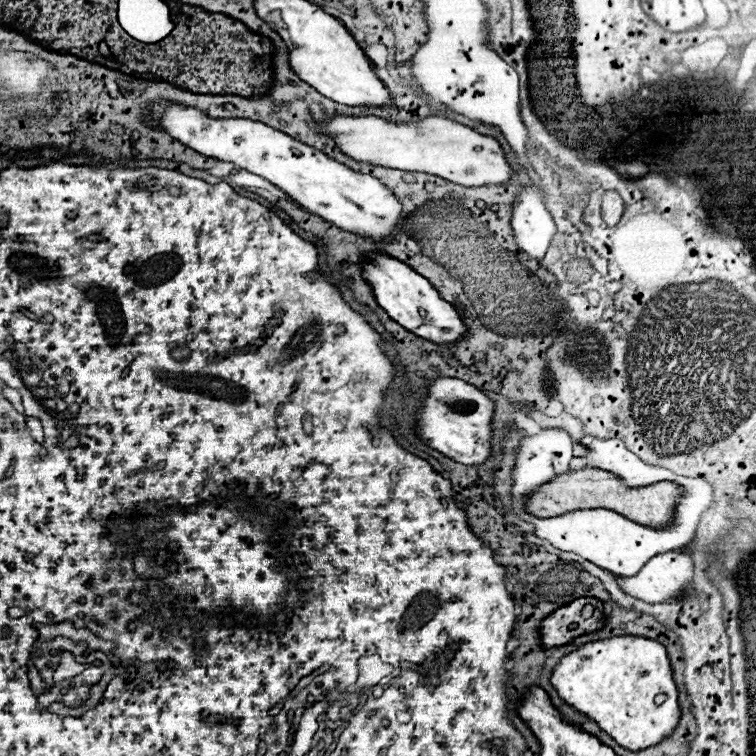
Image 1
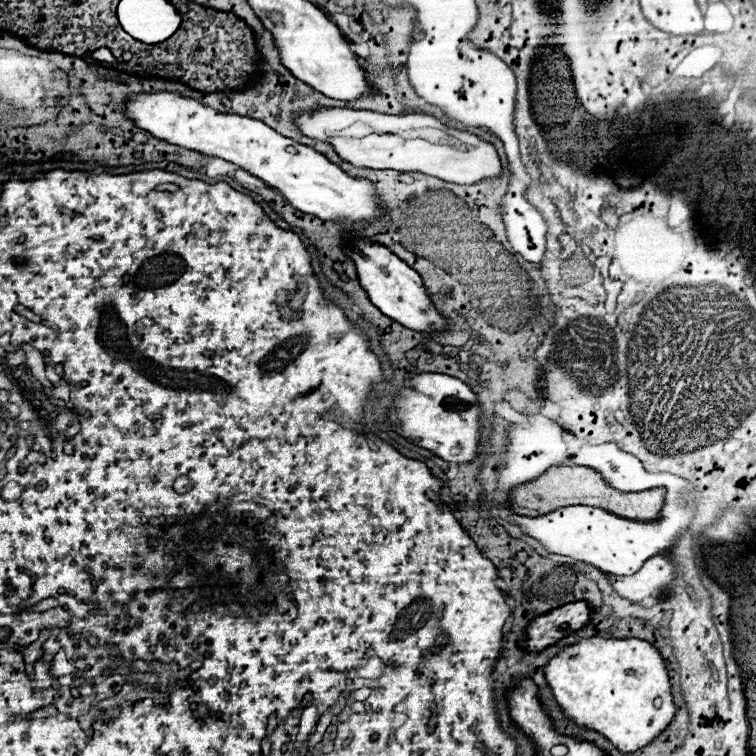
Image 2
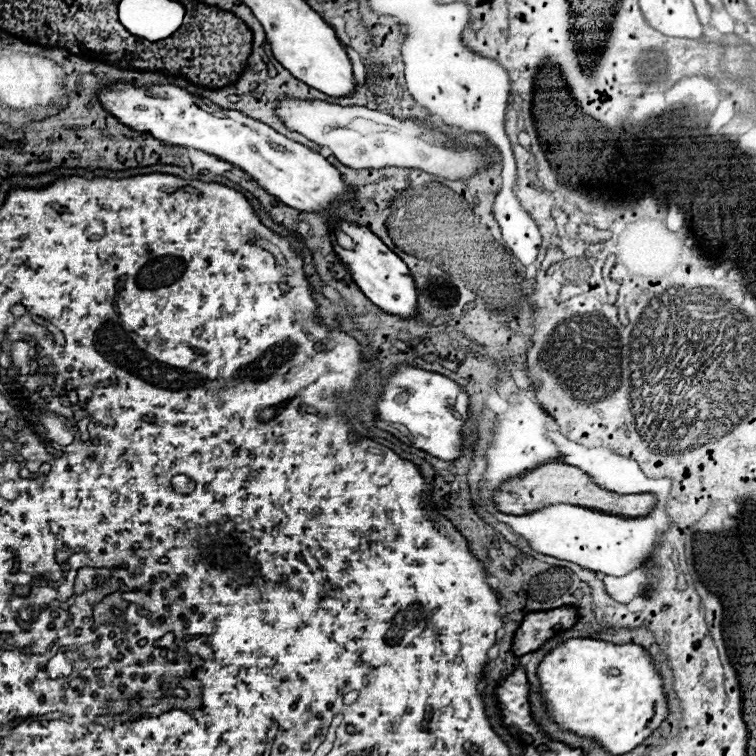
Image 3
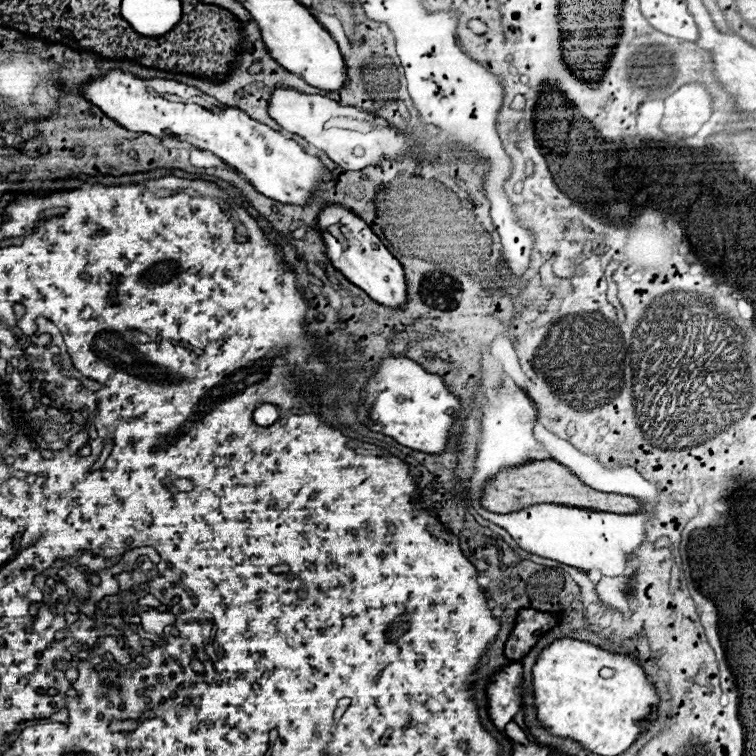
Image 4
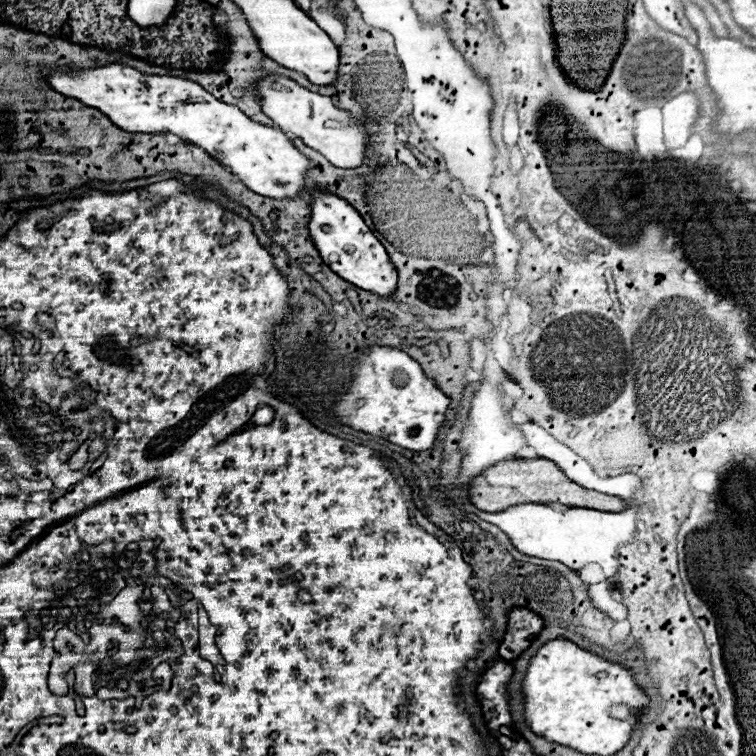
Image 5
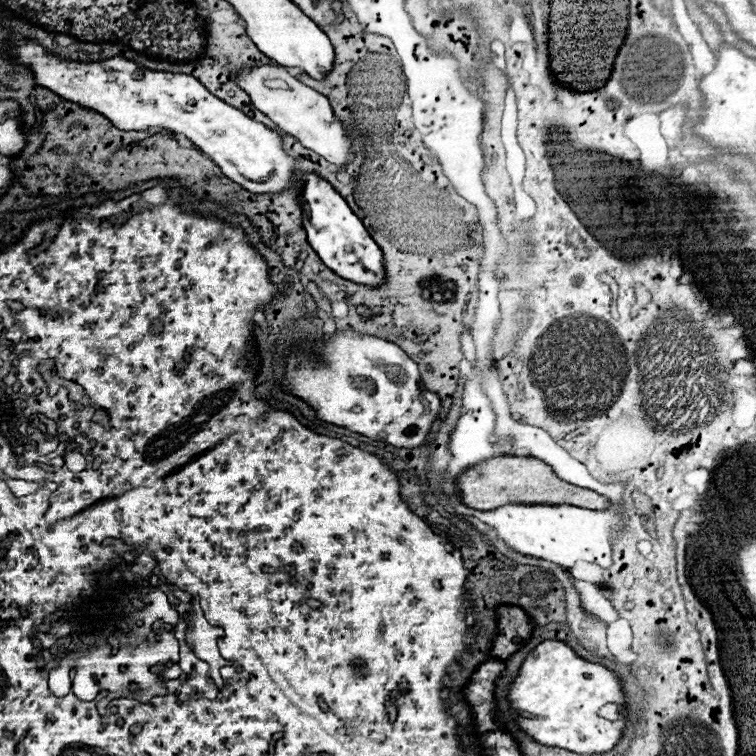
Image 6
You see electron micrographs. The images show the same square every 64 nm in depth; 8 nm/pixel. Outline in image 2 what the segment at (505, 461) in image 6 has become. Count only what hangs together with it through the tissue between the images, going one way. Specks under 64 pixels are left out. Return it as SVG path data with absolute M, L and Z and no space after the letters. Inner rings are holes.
M562 466L562 468L554 468L554 472L546 472L542 480L532 480L530 484L522 484L522 488L516 488L510 494L510 502L512 502L512 510L522 516L544 516L566 506L594 506L594 508L604 508L624 518L654 522L660 518L664 496L666 496L664 488L650 488L644 492L620 492L612 488L602 478L602 474L592 468Z

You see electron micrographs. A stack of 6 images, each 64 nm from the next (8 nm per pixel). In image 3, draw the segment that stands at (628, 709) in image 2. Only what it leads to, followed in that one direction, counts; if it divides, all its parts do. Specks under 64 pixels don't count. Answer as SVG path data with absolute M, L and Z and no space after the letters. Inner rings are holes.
M572 638L556 646L538 666L538 678L542 686L542 696L548 704L554 720L578 736L588 736L598 740L610 754L626 754L640 746L660 724L668 718L668 698L662 688L662 676L658 668L640 644L610 644L594 638Z

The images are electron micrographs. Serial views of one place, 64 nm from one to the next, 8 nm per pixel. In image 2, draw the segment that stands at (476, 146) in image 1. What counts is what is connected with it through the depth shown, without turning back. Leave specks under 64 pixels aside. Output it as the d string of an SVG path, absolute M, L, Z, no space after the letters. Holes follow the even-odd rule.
M322 108L318 112L298 116L298 126L306 132L306 136L332 144L342 160L362 168L422 172L444 182L466 186L478 184L486 178L498 178L502 174L502 162L494 144L484 142L466 130L450 128L430 114L388 116L370 110Z

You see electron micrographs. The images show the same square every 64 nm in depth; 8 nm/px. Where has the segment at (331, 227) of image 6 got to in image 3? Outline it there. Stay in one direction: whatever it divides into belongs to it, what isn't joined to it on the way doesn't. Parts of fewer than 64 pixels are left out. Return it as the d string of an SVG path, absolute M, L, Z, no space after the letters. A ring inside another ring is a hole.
M342 222L344 234L348 234L354 240L354 250L344 250L334 242L334 250L338 252L340 260L350 268L354 282L360 286L360 290L384 312L404 318L404 320L414 320L418 318L418 292L416 292L416 282L408 266L378 238L374 236L368 228L360 228L356 224Z

